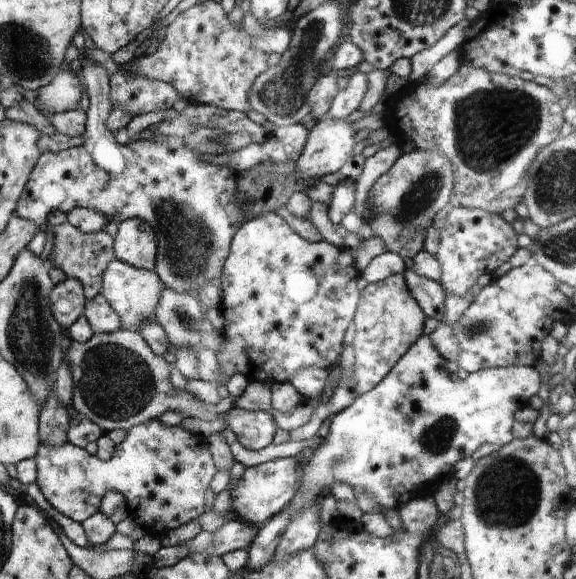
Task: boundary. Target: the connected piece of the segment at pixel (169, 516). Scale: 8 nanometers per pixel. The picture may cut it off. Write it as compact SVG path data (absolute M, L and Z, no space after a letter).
M159 419L130 428L123 442L115 445L113 456L106 461L89 455L85 449L69 442L58 447L41 444L34 457L38 472L36 484L49 504L65 516L82 523L100 511L100 502L106 492L115 491L125 497L130 513L139 519L139 523L159 537L168 530L179 528L197 519L205 512L205 490L210 487L212 478L218 473L206 439L188 432L181 425L165 425Z

